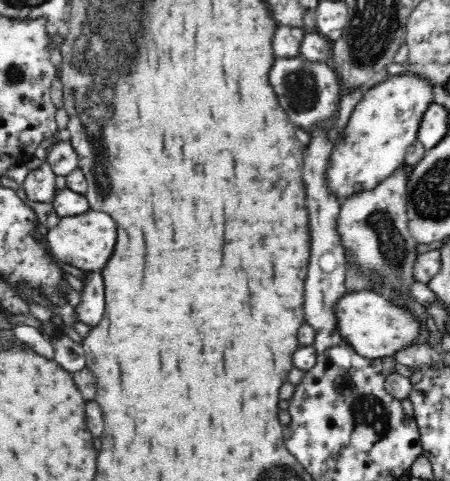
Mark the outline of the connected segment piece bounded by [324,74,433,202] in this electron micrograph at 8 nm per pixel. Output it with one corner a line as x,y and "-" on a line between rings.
401,74
390,76
386,82
379,83
371,89
365,90
361,101
353,109
344,127
342,139
333,147
333,154
326,164
326,185
332,195
342,202
349,196
376,188
387,176
398,168
405,166
405,156
410,146
417,140
418,126
424,110
432,104
432,89
415,74

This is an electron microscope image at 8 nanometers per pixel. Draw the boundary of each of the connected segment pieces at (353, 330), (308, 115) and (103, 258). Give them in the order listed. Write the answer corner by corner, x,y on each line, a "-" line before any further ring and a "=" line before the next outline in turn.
368,289
344,292
332,307
334,307
332,311
336,317
338,334
354,347
360,356
371,360
392,357
394,352
417,344
418,322
416,317
410,311
402,311
400,307
392,305
390,299
384,297
382,293
=
302,56
293,59
276,57
274,66
270,70
270,84
276,92
281,107
287,112
296,128
311,135
318,129
328,130
328,124
336,120
344,90
340,77
331,63
311,62
=
89,208
80,215
60,218
55,226
48,229
47,242
49,250
60,262
75,266
85,273
100,273
108,260
110,260
110,256
114,252
114,246
116,246
116,222
106,212
95,211

